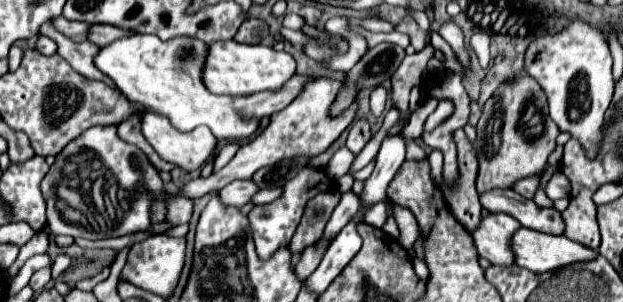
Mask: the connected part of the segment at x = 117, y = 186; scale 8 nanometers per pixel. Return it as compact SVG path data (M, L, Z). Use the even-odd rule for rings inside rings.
M90 127L72 139L56 155L56 163L42 181L52 233L82 239L122 237L150 227L150 201L152 197L160 199L164 193L162 179L150 159L138 147L124 143L116 135L116 127ZM96 183L102 185L102 191L94 187Z

